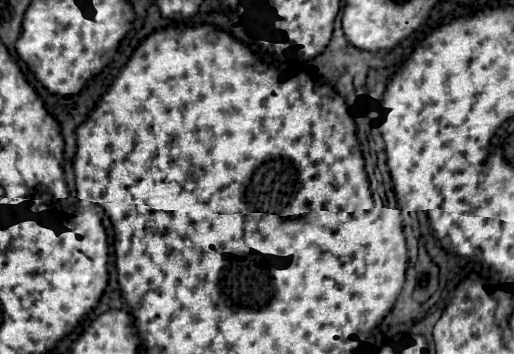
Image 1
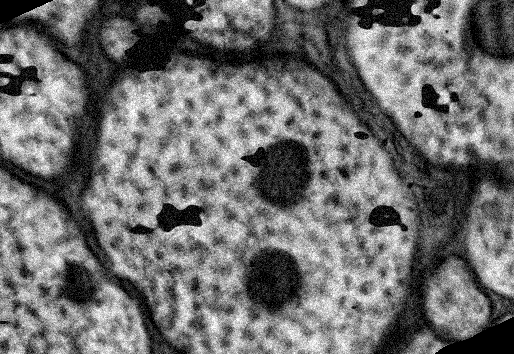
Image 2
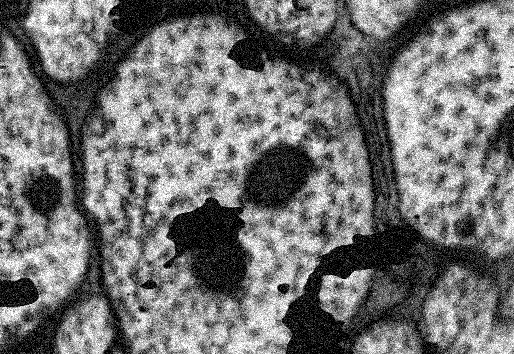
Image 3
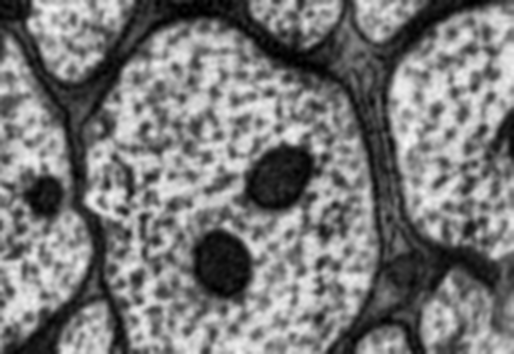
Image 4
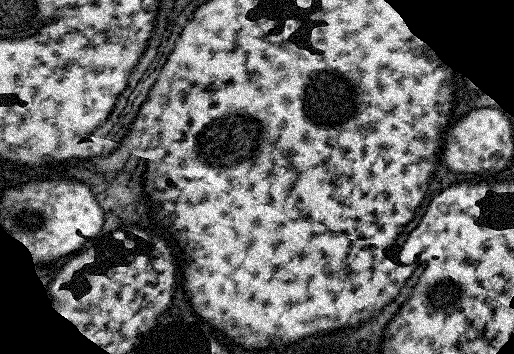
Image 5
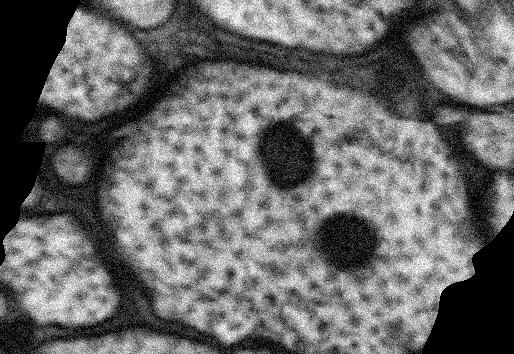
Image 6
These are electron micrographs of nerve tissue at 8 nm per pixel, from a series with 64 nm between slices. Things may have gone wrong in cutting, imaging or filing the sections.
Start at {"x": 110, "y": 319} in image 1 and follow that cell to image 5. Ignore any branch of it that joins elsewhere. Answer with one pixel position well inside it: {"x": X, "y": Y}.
{"x": 483, "y": 139}

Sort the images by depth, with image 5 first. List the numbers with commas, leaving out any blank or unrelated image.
5, 1, 2, 6, 4, 3

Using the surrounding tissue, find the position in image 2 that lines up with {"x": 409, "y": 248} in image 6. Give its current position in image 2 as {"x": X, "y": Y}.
{"x": 310, "y": 323}

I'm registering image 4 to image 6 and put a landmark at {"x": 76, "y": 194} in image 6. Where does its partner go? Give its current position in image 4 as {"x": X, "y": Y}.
{"x": 162, "y": 5}

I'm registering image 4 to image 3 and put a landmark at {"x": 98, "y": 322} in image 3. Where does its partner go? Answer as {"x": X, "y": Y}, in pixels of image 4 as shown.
{"x": 98, "y": 322}

